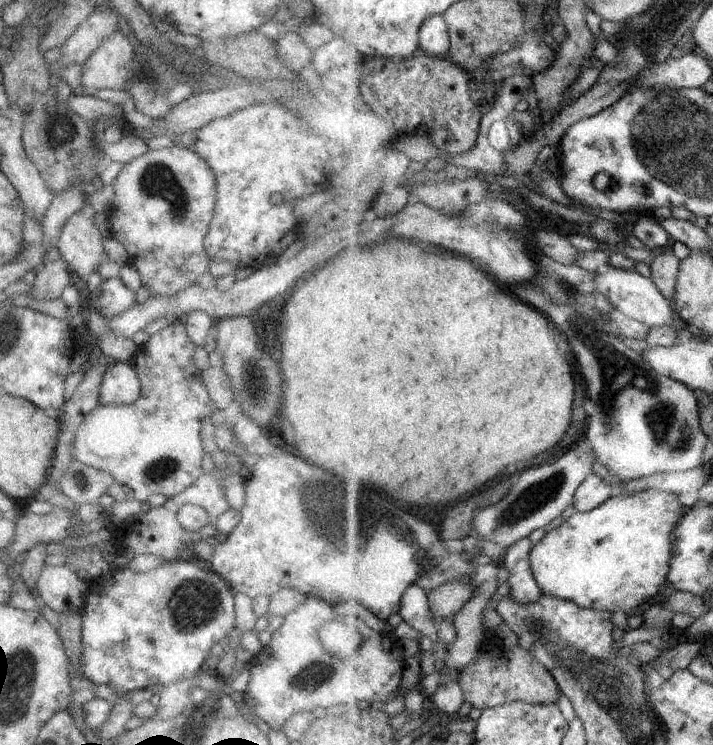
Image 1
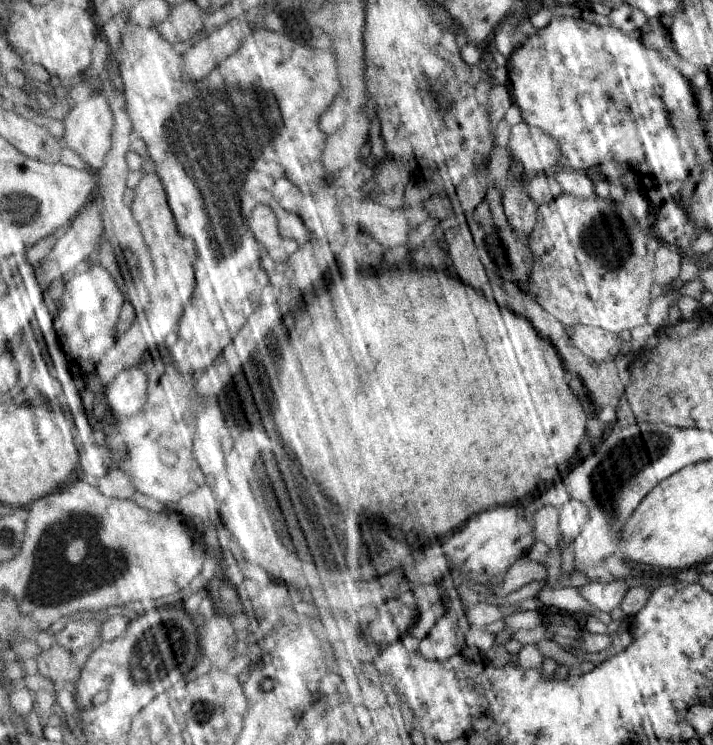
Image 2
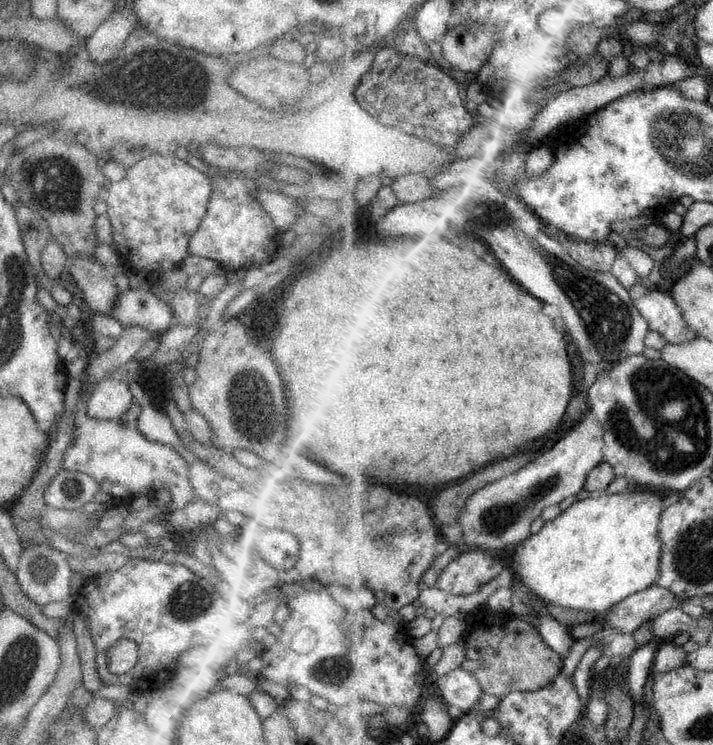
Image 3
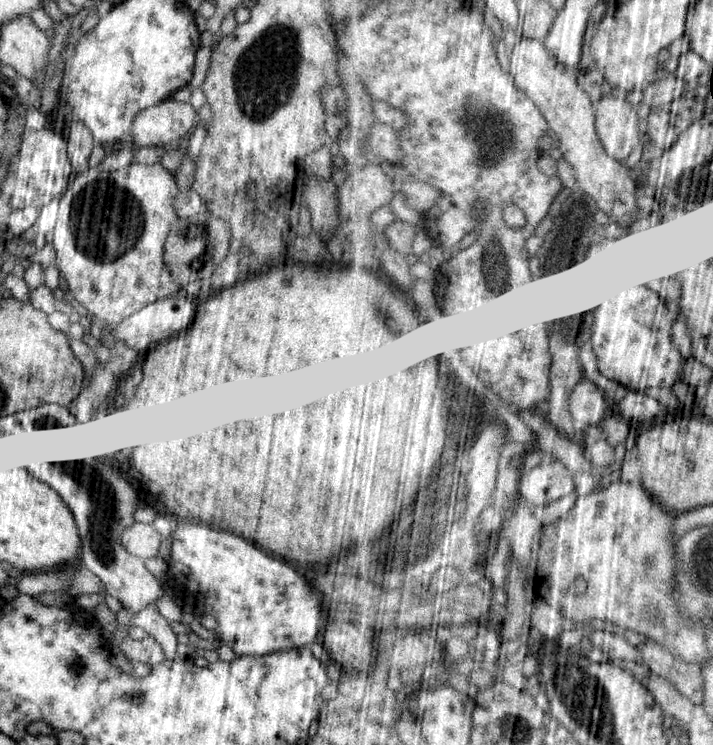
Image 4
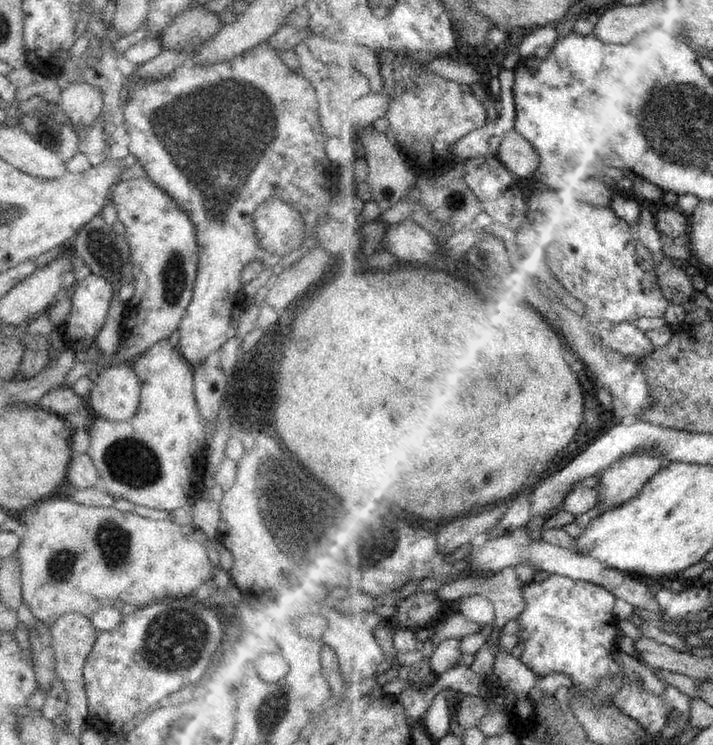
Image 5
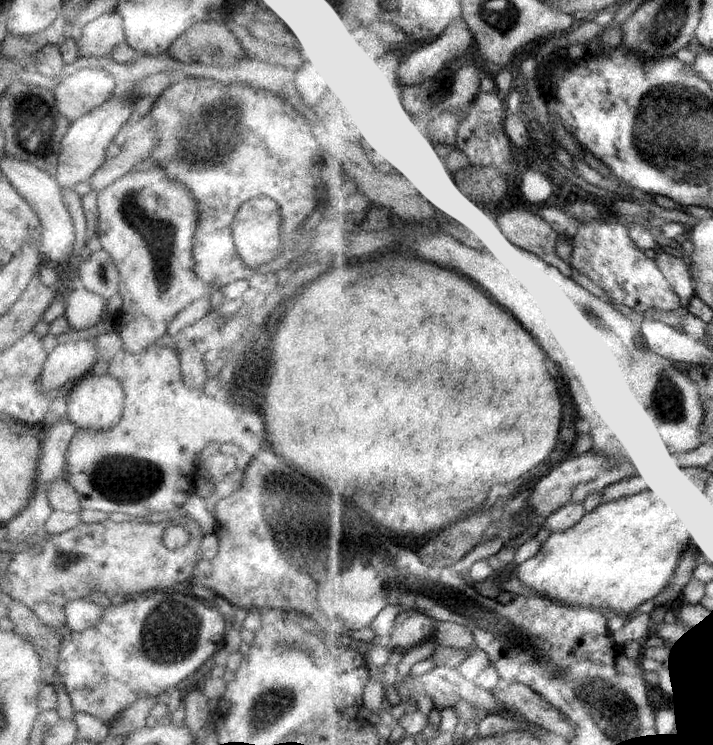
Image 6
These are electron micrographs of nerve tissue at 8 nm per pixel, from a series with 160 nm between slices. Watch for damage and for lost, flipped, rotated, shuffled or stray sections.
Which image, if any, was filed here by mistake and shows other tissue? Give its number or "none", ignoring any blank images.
none

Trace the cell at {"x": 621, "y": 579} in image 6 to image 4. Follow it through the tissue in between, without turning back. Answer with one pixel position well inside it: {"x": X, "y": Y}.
{"x": 3, "y": 513}

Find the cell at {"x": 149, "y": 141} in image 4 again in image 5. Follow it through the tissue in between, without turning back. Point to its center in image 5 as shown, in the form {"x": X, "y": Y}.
{"x": 517, "y": 154}

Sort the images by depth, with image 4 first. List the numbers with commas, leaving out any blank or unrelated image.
4, 2, 5, 6, 1, 3

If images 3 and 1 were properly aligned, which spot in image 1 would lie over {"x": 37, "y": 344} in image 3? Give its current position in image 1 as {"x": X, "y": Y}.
{"x": 42, "y": 336}

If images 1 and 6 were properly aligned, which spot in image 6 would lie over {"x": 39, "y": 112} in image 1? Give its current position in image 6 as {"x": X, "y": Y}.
{"x": 25, "y": 123}

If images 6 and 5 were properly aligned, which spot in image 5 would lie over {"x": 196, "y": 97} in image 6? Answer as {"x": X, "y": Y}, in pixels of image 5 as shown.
{"x": 206, "y": 93}

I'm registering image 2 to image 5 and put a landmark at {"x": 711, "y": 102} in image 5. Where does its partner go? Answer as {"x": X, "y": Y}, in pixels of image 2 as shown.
{"x": 707, "y": 109}

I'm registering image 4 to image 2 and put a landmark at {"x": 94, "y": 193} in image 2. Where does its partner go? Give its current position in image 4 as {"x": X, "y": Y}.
{"x": 612, "y": 173}

